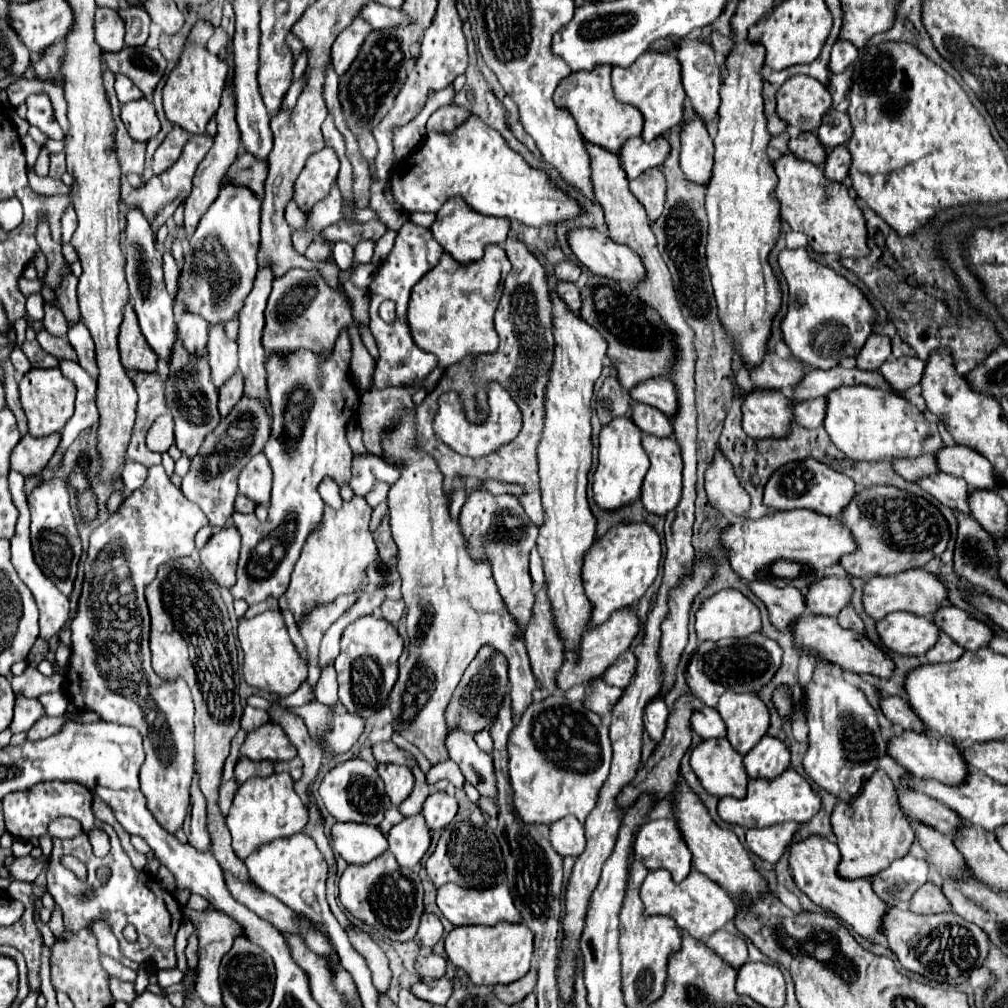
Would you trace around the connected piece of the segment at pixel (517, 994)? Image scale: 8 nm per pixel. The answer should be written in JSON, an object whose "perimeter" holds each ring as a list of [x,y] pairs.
{"perimeter":[[[531,969],[525,977],[521,977],[521,979],[515,981],[515,983],[509,983],[509,985],[505,985],[505,987],[497,985],[497,987],[493,989],[493,993],[495,993],[495,997],[497,997],[499,1001],[503,1001],[503,1003],[507,1003],[507,1005],[513,1005],[513,1003],[523,1001],[523,999],[533,991],[535,979],[537,979],[537,973]]]}

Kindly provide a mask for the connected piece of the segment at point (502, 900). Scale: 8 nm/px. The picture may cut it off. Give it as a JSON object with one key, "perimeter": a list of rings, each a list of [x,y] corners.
{"perimeter":[[[447,883],[445,887],[437,889],[437,905],[441,909],[441,913],[453,923],[453,925],[487,925],[493,927],[499,921],[507,921],[507,923],[521,923],[521,913],[517,911],[513,897],[509,893],[509,887],[497,885],[485,891],[469,891],[463,887],[457,887],[453,883]]]}

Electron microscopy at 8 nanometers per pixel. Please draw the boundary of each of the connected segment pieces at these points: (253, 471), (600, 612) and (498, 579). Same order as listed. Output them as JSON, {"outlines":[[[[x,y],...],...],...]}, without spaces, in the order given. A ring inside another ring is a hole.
{"outlines":[[[[263,453],[255,455],[239,475],[239,493],[245,497],[267,505],[269,503],[269,487],[271,487],[271,467]]],[[[621,521],[597,539],[583,557],[583,587],[593,603],[591,625],[597,627],[621,607],[635,605],[655,581],[661,559],[661,539],[653,525]]],[[[527,489],[527,493],[521,495],[519,499],[515,495],[491,495],[489,491],[475,491],[471,493],[471,497],[465,501],[461,509],[459,527],[461,527],[465,545],[471,551],[471,555],[477,561],[481,559],[489,561],[493,579],[499,587],[505,607],[519,627],[517,637],[525,639],[525,629],[533,619],[533,607],[537,601],[535,591],[533,591],[533,579],[529,575],[529,553],[537,545],[535,543],[539,535],[537,527],[543,525],[545,511],[541,505],[539,489]]]]}

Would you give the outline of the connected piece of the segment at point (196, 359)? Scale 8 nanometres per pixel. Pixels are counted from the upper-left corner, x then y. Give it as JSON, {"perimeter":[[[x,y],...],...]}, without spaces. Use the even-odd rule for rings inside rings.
{"perimeter":[[[179,331],[177,339],[171,347],[171,357],[169,357],[169,373],[165,381],[165,401],[173,413],[175,419],[175,443],[179,451],[187,457],[195,457],[205,441],[205,437],[219,425],[219,391],[211,381],[211,367],[205,355],[193,355],[187,351],[183,345]]]}

